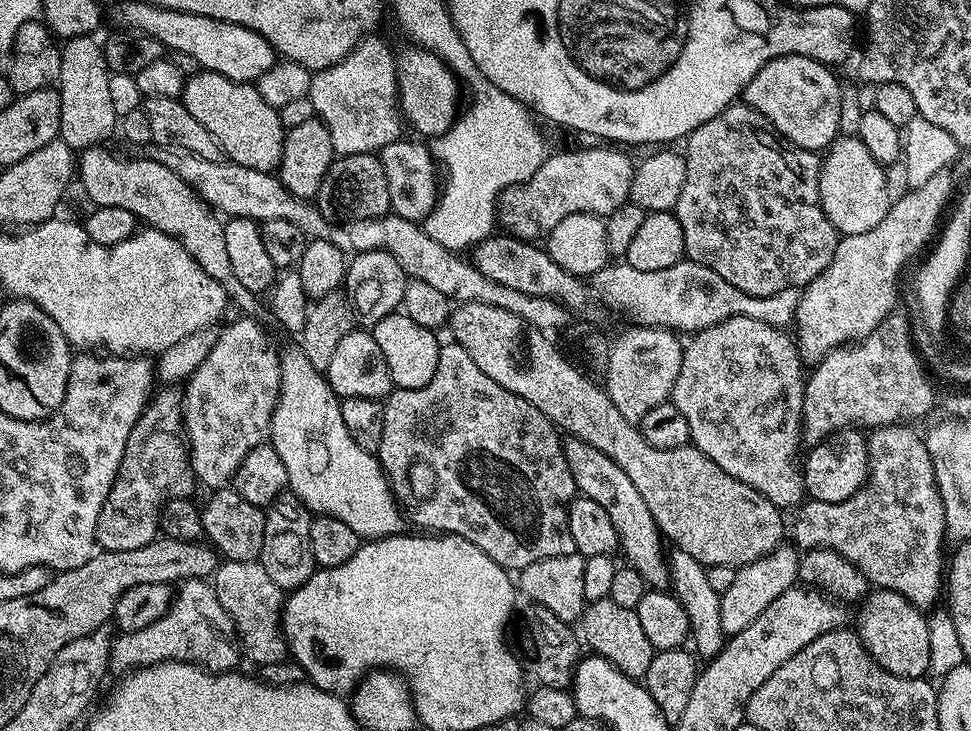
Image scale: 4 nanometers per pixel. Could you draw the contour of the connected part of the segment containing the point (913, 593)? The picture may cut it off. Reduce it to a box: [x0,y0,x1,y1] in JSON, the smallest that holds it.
[790,422,946,610]

